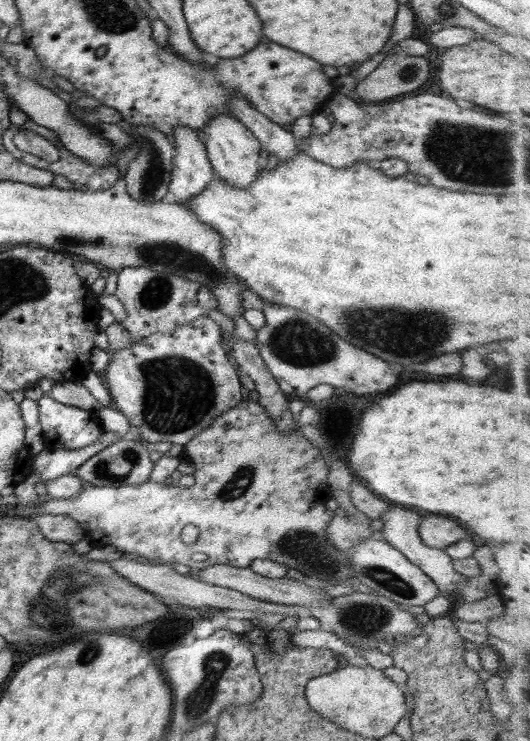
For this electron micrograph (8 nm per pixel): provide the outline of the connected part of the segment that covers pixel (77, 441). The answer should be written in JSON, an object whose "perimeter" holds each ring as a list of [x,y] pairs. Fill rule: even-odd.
{"perimeter":[[[48,394],[37,403],[46,449],[86,449],[102,436],[103,429],[96,412],[60,404]]]}

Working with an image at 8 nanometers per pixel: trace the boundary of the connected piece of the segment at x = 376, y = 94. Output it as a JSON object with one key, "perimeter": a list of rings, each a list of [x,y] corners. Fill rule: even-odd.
{"perimeter":[[[392,54],[384,58],[355,88],[362,100],[380,101],[416,90],[430,74],[429,60],[423,56]]]}

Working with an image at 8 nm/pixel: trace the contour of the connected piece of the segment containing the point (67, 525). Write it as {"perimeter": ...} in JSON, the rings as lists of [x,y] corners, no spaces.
{"perimeter":[[[35,514],[34,520],[44,538],[52,542],[72,545],[87,536],[87,532],[73,518],[64,515]]]}

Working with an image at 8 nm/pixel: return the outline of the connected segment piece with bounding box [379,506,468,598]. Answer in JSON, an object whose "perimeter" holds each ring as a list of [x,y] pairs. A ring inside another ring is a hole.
{"perimeter":[[[392,506],[392,510],[389,508],[389,511],[380,519],[384,521],[384,528],[379,531],[382,538],[406,556],[412,564],[419,566],[435,582],[441,595],[454,598],[460,593],[463,583],[468,578],[454,570],[453,558],[449,558],[444,549],[432,548],[422,542],[418,535],[418,526],[416,526],[416,524],[420,524],[420,514],[404,510],[400,506]],[[416,516],[418,516],[418,520],[416,520]]]}

